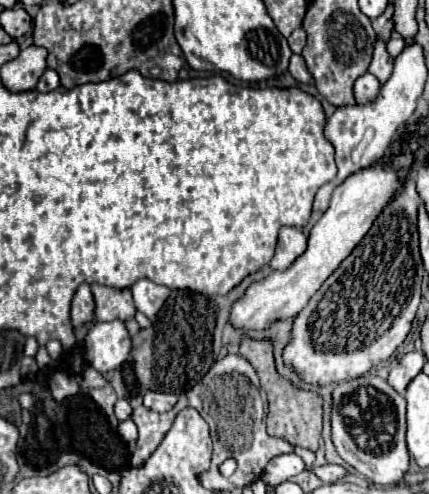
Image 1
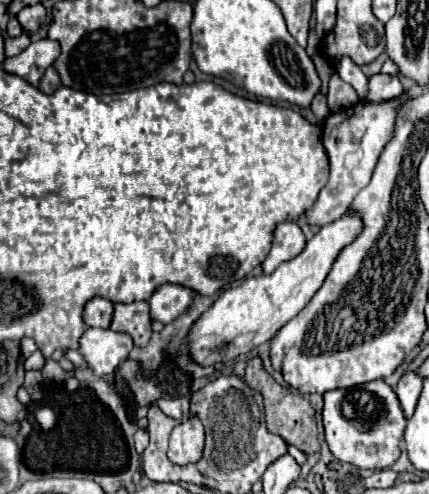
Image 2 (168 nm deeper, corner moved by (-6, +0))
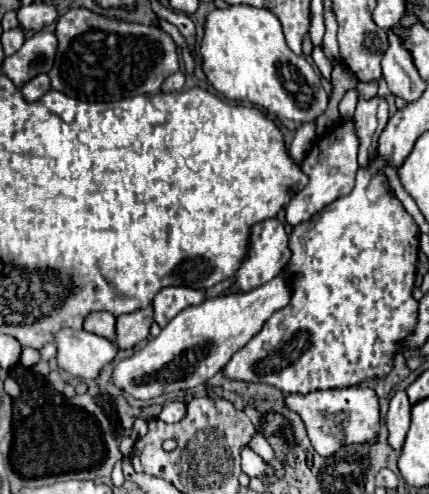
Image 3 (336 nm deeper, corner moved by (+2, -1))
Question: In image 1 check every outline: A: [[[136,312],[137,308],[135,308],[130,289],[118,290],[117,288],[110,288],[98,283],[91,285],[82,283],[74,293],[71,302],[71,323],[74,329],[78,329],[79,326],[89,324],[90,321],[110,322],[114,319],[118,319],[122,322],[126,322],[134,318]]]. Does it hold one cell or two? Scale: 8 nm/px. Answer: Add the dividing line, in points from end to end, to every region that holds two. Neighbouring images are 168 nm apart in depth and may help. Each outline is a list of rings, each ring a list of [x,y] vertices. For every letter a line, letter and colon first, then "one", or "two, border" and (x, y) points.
A: two, border (91, 285), (90, 290), (94, 300), (95, 320)

